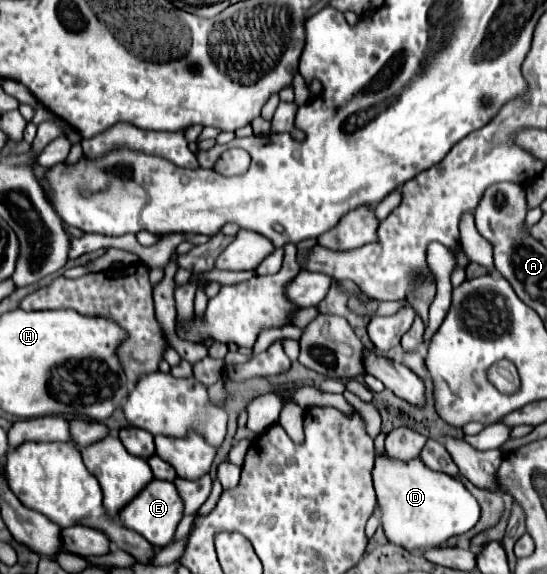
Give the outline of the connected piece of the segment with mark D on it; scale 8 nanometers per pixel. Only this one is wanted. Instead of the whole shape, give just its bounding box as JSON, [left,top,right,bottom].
[373,454,481,550]

